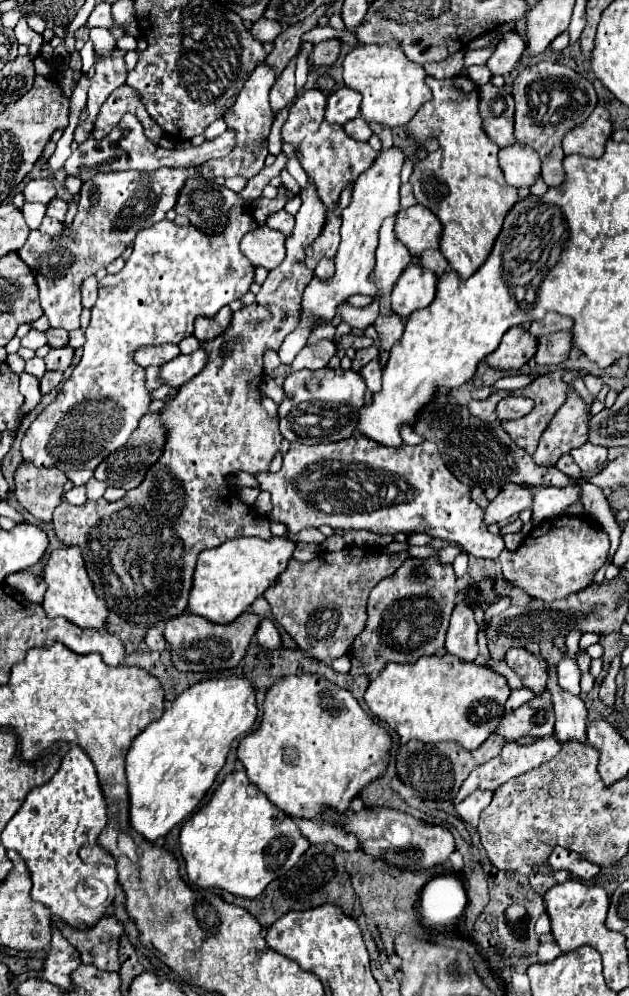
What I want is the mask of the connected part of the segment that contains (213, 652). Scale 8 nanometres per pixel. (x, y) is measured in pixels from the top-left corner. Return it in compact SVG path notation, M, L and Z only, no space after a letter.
M253 612L241 614L231 624L211 624L209 620L197 616L197 614L181 614L177 618L171 618L165 622L163 636L167 644L171 646L171 662L177 670L183 672L219 672L227 670L239 664L239 660L245 656L247 646L259 626L261 618Z

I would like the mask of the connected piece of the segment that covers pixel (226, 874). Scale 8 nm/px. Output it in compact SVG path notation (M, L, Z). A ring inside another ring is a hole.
M245 770L231 772L213 798L183 824L179 844L193 886L221 888L243 898L261 896L267 884L291 870L309 848L309 840L299 832L297 822L277 810L249 782Z

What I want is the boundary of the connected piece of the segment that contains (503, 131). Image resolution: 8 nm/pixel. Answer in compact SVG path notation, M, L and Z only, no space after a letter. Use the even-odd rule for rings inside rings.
M485 84L479 88L479 114L483 118L483 130L487 136L499 144L501 148L515 144L513 136L513 96L505 88L495 88L493 84Z

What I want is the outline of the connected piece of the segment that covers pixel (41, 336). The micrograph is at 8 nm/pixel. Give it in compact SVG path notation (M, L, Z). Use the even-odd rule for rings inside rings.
M29 330L29 334L21 340L21 346L31 348L31 350L37 350L37 348L41 348L45 344L47 344L45 332L39 332L39 330Z

